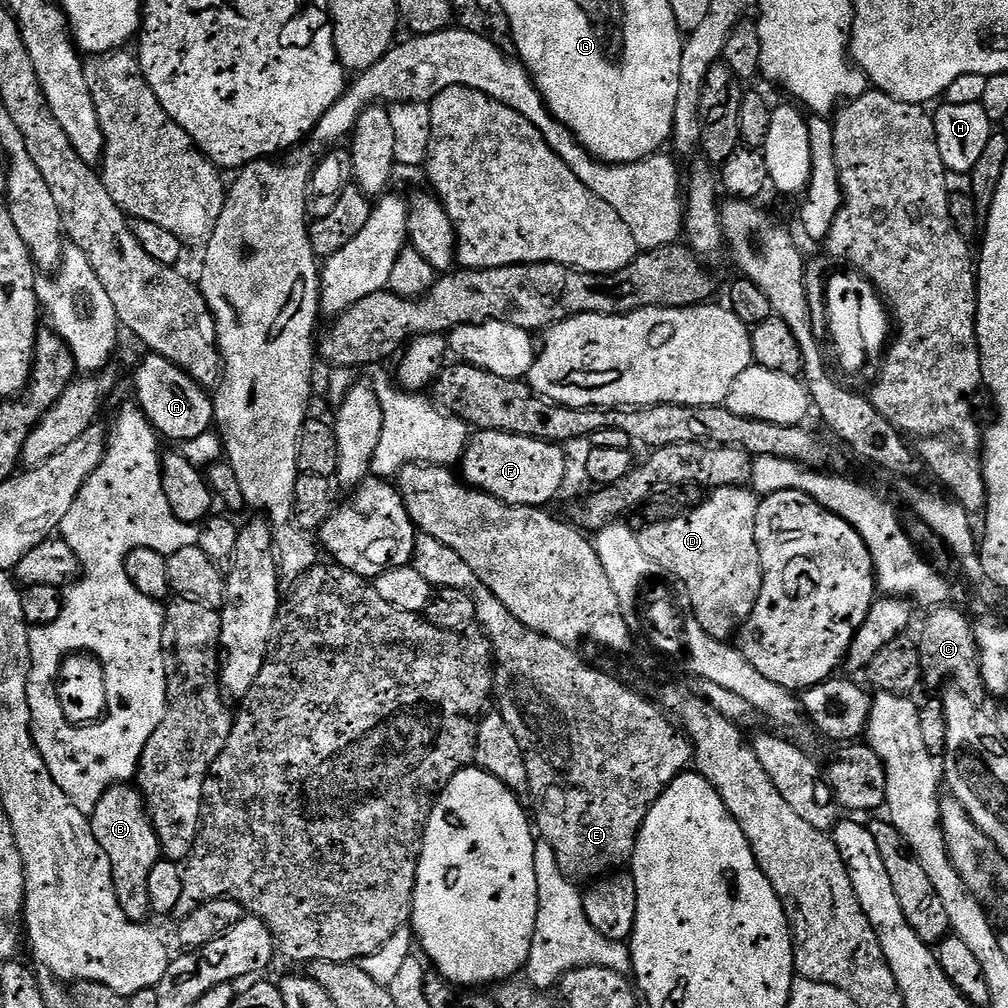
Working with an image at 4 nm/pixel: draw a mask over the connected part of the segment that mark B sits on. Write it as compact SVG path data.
M131 783L113 784L108 793L90 813L94 838L98 838L98 846L106 850L112 867L114 890L118 894L118 906L122 906L122 914L133 924L144 924L147 916L153 915L150 906L150 870L162 858L160 839L148 817L148 809L144 807L144 797L139 787Z

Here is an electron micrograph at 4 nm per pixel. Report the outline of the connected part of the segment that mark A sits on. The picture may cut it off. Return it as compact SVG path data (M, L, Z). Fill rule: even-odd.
M155 354L145 355L145 360L136 368L136 400L141 412L149 424L165 441L168 440L196 440L204 436L208 431L213 431L216 418L216 406L209 389L203 388L190 374L186 374L178 366L174 366L166 358Z

